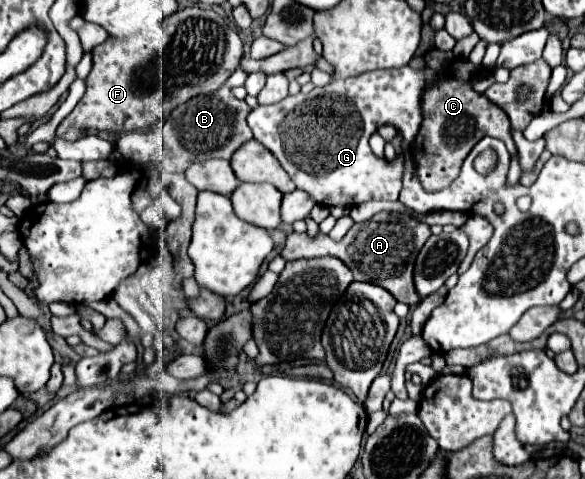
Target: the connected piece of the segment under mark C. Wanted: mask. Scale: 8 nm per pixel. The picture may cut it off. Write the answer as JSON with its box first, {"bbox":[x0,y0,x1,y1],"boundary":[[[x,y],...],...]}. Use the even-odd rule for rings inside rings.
{"bbox":[409,77,517,193],"boundary":[[[447,77],[437,81],[437,85],[429,85],[425,97],[421,97],[421,113],[421,129],[415,141],[411,143],[409,153],[417,165],[417,177],[421,179],[423,189],[429,193],[445,189],[457,177],[463,159],[485,135],[501,139],[511,155],[517,151],[509,135],[511,123],[505,111],[491,103],[485,95],[475,93],[471,83],[453,81],[453,77]]]}

